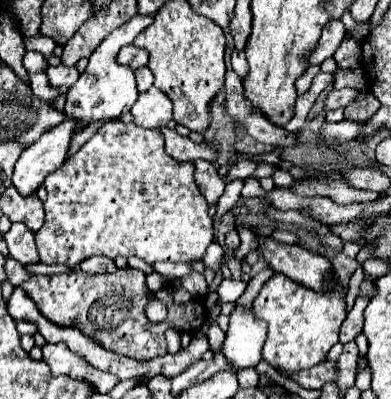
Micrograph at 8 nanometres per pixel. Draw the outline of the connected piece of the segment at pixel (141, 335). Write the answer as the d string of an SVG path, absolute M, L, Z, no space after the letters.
M74 269L62 275L32 277L22 287L36 303L40 313L52 323L60 327L76 327L84 335L98 339L102 347L118 355L124 355L136 361L148 361L148 359L166 355L166 339L164 339L166 329L194 333L198 325L206 321L208 313L204 307L204 299L192 299L186 305L176 305L172 299L174 289L166 285L156 293L156 297L166 303L168 317L162 323L150 323L144 315L144 305L150 299L144 287L144 279L146 279L146 273L136 269L128 269L128 271L118 269L112 275L88 275L80 269Z

